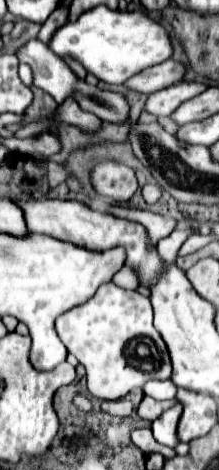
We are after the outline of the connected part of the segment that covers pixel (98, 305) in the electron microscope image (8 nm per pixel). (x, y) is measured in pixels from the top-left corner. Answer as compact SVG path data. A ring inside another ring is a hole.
M105 283L97 289L95 297L89 303L63 313L55 321L55 329L59 339L67 347L67 351L73 353L77 361L85 367L89 393L99 399L121 399L131 389L141 387L149 379L171 377L171 359L169 359L167 347L161 335L153 327L151 301L137 291L127 291L117 287L115 283ZM139 337L149 337L157 349L157 357L153 359L151 371L133 367L123 355L125 345L131 339L139 339Z

